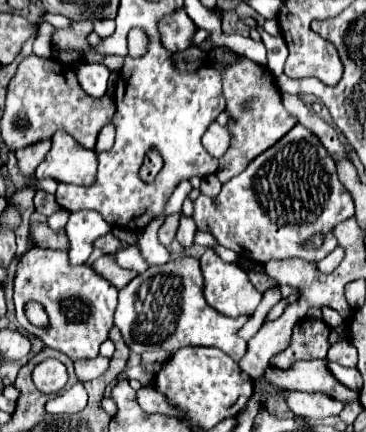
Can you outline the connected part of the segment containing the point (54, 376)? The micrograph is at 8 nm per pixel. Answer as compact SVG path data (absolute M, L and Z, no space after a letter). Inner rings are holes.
M48 358L34 369L32 379L40 391L58 393L68 381L67 368L58 359Z

